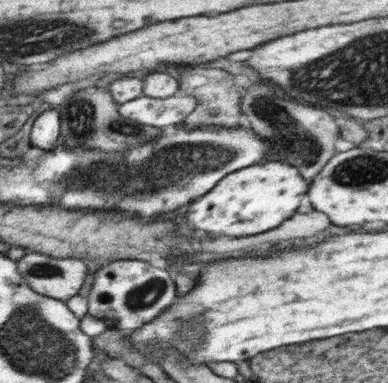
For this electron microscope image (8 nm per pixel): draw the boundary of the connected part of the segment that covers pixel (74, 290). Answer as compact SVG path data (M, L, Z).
M29 253L17 261L21 277L37 293L66 302L78 295L87 275L81 259L53 259Z

